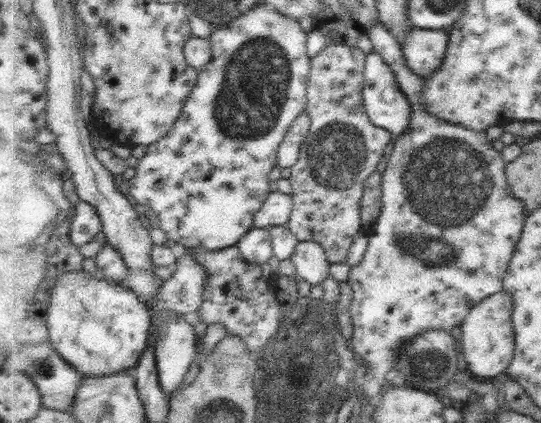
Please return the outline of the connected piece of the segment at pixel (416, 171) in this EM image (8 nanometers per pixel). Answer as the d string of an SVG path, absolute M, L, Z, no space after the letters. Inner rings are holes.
M378 23L371 32L372 41L374 41L375 51L381 53L384 59L391 63L392 68L399 76L400 85L403 87L404 92L408 94L414 106L414 117L412 117L412 125L408 130L404 131L404 135L400 136L395 142L395 149L389 161L384 166L383 177L383 193L384 193L384 210L377 227L370 231L370 243L367 249L366 259L360 267L352 269L350 273L350 283L354 288L354 305L352 305L352 318L354 318L354 339L350 342L356 353L356 357L367 366L367 375L361 382L364 394L368 397L368 401L372 405L380 405L382 401L383 389L388 385L386 375L392 369L398 369L398 362L400 362L399 349L413 341L418 335L427 333L430 330L442 329L452 331L454 326L462 325L464 319L471 313L471 309L484 301L489 295L498 293L503 290L503 279L507 275L507 268L510 266L511 259L515 255L516 242L520 239L520 234L524 227L524 201L512 197L508 183L506 183L506 175L504 175L504 159L502 155L492 147L492 141L488 139L486 131L472 131L472 128L464 127L464 125L456 125L450 121L444 121L440 117L436 117L434 113L428 111L426 107L426 99L424 99L424 90L426 90L426 78L418 75L406 59L404 45L402 39L398 38L386 24Z

